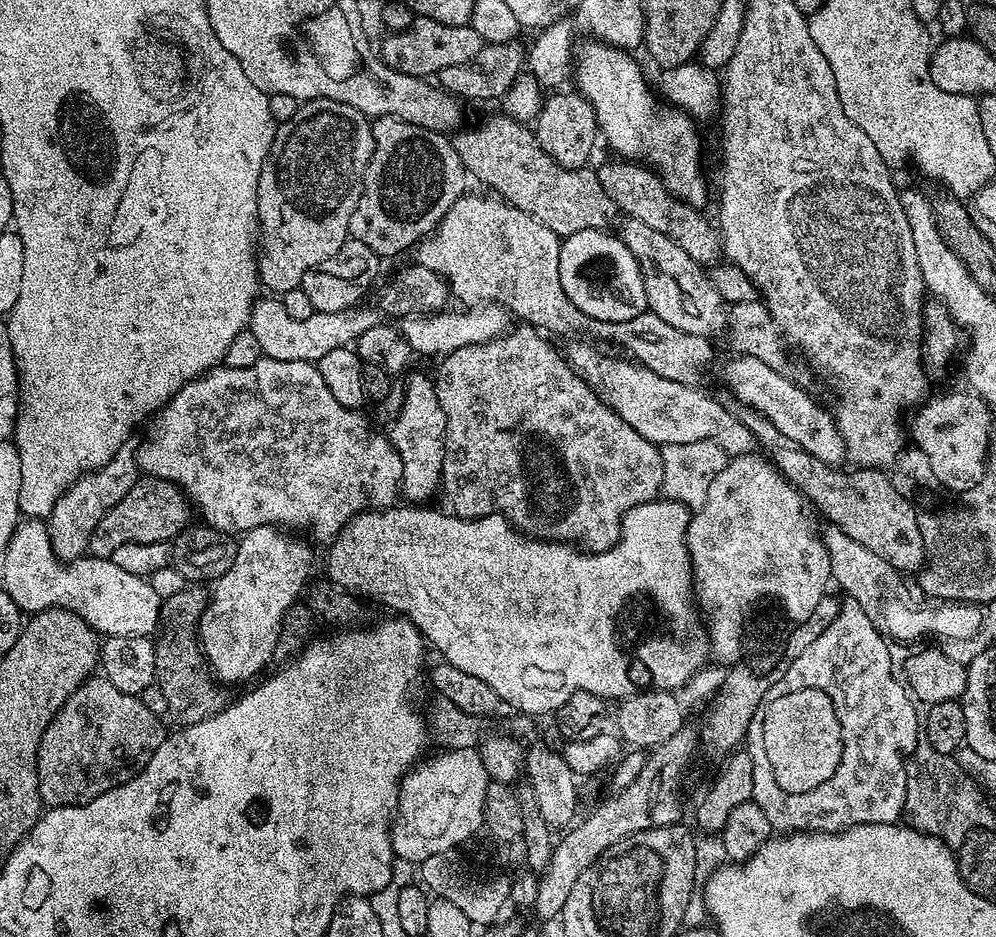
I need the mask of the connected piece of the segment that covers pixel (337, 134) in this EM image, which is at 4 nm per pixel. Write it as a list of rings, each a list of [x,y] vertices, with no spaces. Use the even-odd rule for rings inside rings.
[[[332,99],[303,101],[294,115],[277,127],[274,142],[267,152],[268,166],[264,169],[260,187],[265,227],[272,230],[272,235],[268,237],[258,280],[272,291],[269,293],[283,294],[298,288],[306,270],[318,266],[318,262],[326,262],[330,254],[338,254],[340,247],[350,239],[350,216],[361,197],[361,182],[372,157],[373,146],[369,117]]]

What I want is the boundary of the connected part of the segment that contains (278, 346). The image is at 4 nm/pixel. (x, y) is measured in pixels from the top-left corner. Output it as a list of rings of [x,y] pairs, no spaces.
[[[268,298],[272,300],[257,299],[252,305],[252,312],[248,316],[247,331],[252,332],[252,336],[256,339],[256,344],[261,348],[263,355],[270,360],[311,360],[318,362],[322,358],[322,354],[330,354],[330,350],[338,350],[345,346],[355,345],[356,340],[362,334],[366,334],[366,330],[370,330],[370,326],[378,323],[378,312],[375,307],[364,308],[365,306],[357,306],[347,308],[341,312],[318,312],[312,311],[310,318],[290,318],[290,314],[286,314],[283,303],[276,298]]]

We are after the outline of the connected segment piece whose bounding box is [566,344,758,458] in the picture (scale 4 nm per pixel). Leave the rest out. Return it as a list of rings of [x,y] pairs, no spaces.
[[[588,344],[570,345],[568,352],[566,348],[566,359],[572,369],[600,395],[601,400],[619,414],[622,422],[634,426],[634,430],[638,430],[638,434],[642,434],[642,438],[651,444],[663,446],[712,440],[729,458],[747,456],[757,451],[754,434],[746,430],[735,411],[731,407],[723,408],[718,401],[699,392],[699,387],[670,382],[631,359],[615,360]]]

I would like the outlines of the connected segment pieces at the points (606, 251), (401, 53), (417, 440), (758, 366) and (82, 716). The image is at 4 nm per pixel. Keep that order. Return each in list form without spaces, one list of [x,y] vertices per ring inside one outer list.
[[[591,228],[590,230],[578,230],[578,234],[570,234],[560,241],[560,253],[558,254],[558,278],[566,298],[578,306],[581,317],[589,320],[605,320],[614,322],[626,322],[630,318],[638,318],[648,307],[646,290],[644,289],[644,273],[640,271],[640,263],[630,254],[630,250],[620,240],[619,235],[611,231]]]
[[[416,16],[404,31],[392,32],[381,44],[378,44],[378,55],[395,72],[407,76],[432,78],[446,66],[466,64],[473,60],[481,46],[480,35],[468,24],[450,26],[434,22],[425,16]]]
[[[431,375],[412,376],[408,385],[403,385],[404,402],[391,421],[390,439],[396,447],[398,458],[402,458],[400,487],[403,499],[408,502],[428,502],[441,487],[440,471],[444,461],[444,439],[446,438],[446,414],[438,402],[436,386]]]
[[[736,354],[733,360],[724,368],[724,376],[728,379],[728,388],[740,399],[739,403],[745,408],[753,408],[762,414],[786,438],[798,442],[802,450],[806,450],[823,464],[840,466],[845,463],[846,453],[842,436],[837,429],[835,417],[817,404],[817,402],[798,385],[784,377],[785,373],[776,368],[766,366],[753,356]]]
[[[96,674],[85,680],[70,694],[40,739],[36,765],[40,775],[41,801],[48,808],[89,804],[94,798],[106,794],[106,790],[130,782],[143,773],[150,758],[154,758],[158,746],[162,746],[166,735],[164,723],[161,717],[155,716],[144,705],[140,696],[131,696],[118,690],[118,686],[104,679],[103,675]]]

